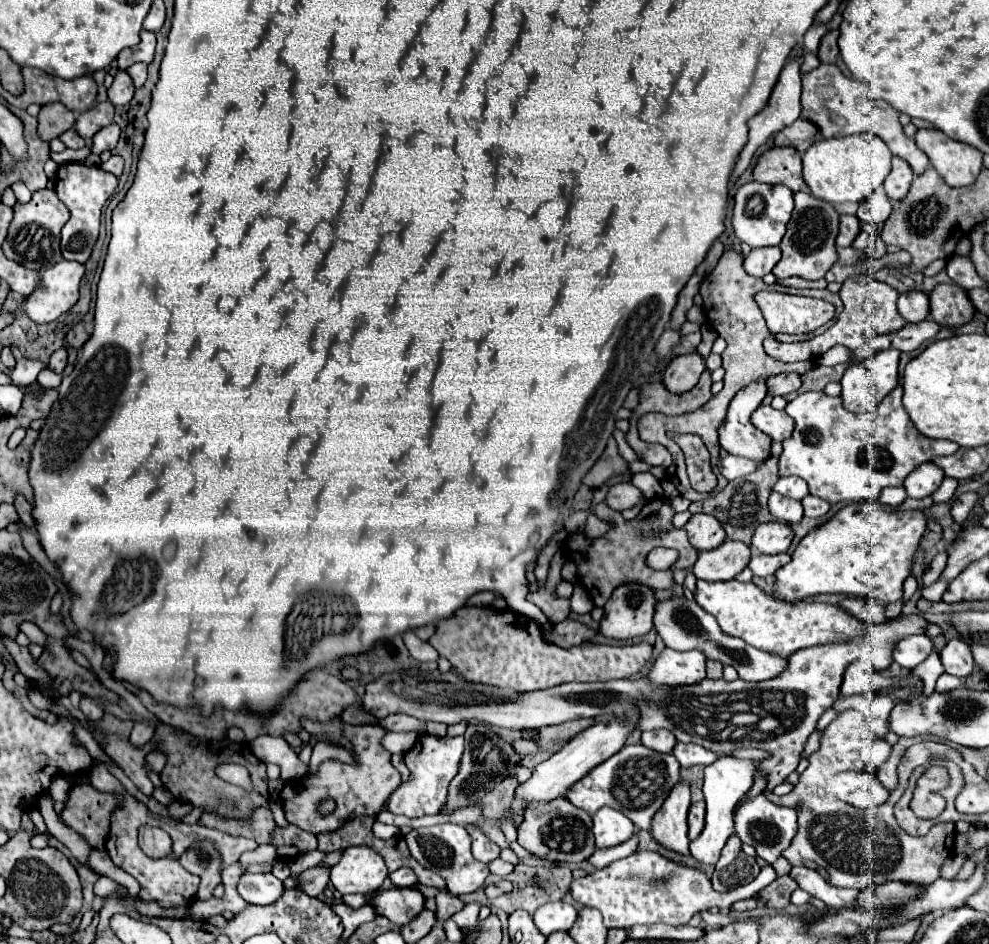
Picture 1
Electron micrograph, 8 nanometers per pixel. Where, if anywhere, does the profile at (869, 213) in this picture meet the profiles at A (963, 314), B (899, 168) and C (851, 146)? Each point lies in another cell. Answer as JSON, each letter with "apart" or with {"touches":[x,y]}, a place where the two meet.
{"A":"apart","B":{"touches":[886,194]},"C":{"touches":[869,196]}}

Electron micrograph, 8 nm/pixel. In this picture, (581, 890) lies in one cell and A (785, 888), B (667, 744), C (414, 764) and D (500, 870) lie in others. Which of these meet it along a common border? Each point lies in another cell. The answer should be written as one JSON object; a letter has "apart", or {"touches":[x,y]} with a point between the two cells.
{"A":{"touches":[754,895]},"B":"apart","C":"apart","D":"apart"}

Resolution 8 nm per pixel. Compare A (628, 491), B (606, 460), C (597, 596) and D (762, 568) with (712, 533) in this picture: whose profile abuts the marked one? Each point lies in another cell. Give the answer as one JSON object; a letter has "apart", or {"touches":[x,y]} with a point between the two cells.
{"A":"apart","B":"apart","C":{"touches":[688,540]},"D":"apart"}

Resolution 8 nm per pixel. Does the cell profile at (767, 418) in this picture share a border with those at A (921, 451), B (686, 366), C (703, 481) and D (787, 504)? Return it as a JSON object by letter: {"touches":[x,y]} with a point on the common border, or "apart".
{"A":{"touches":[793,423]},"B":"apart","C":"apart","D":"apart"}

